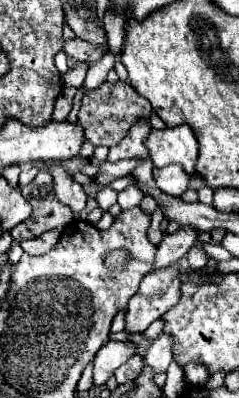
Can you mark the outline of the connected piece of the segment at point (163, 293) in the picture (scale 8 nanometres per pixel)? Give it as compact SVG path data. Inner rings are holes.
M167 266L161 270L149 272L137 294L129 300L127 312L125 312L125 332L127 334L139 334L149 328L151 322L161 318L171 306L179 302L179 266Z

